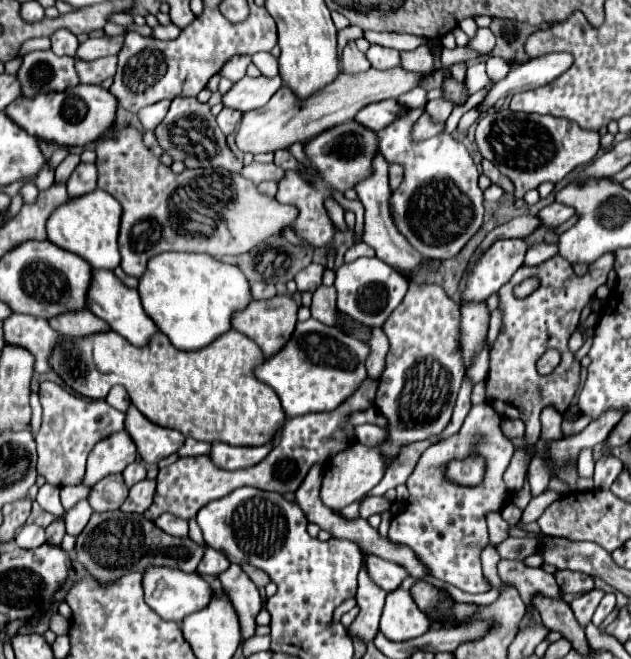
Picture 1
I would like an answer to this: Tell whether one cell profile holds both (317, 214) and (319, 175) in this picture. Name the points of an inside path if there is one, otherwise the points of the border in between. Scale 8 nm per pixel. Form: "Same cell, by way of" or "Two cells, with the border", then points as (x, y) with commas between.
Same cell, by way of (319, 195)

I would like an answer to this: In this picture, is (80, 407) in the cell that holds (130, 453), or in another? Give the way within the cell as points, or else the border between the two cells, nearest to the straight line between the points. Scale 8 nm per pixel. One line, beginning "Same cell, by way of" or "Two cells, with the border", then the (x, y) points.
Two cells, with the border (81, 483), (87, 468), (88, 456), (94, 449), (94, 446), (98, 442), (109, 438), (112, 434), (124, 430)

